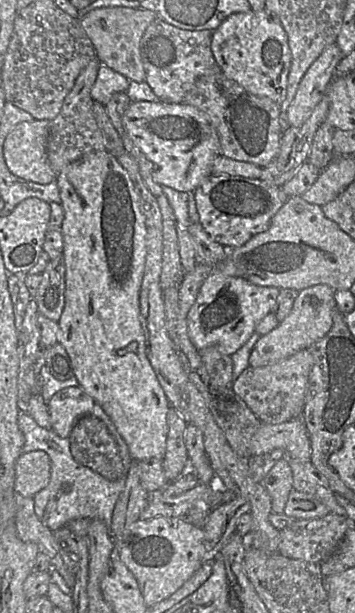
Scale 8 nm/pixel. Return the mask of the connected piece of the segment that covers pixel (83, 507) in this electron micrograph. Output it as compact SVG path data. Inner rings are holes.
M20 413L18 425L25 438L23 452L42 450L50 457L51 475L49 483L45 488L33 496L34 511L39 520L42 520L45 526L51 531L64 527L68 522L79 518L99 519L109 526L115 505L124 490L126 476L116 480L108 480L91 469L79 464L71 453L68 438L60 437L50 428L39 426L35 420L26 413ZM64 485L68 486L68 492L66 493L61 491Z

